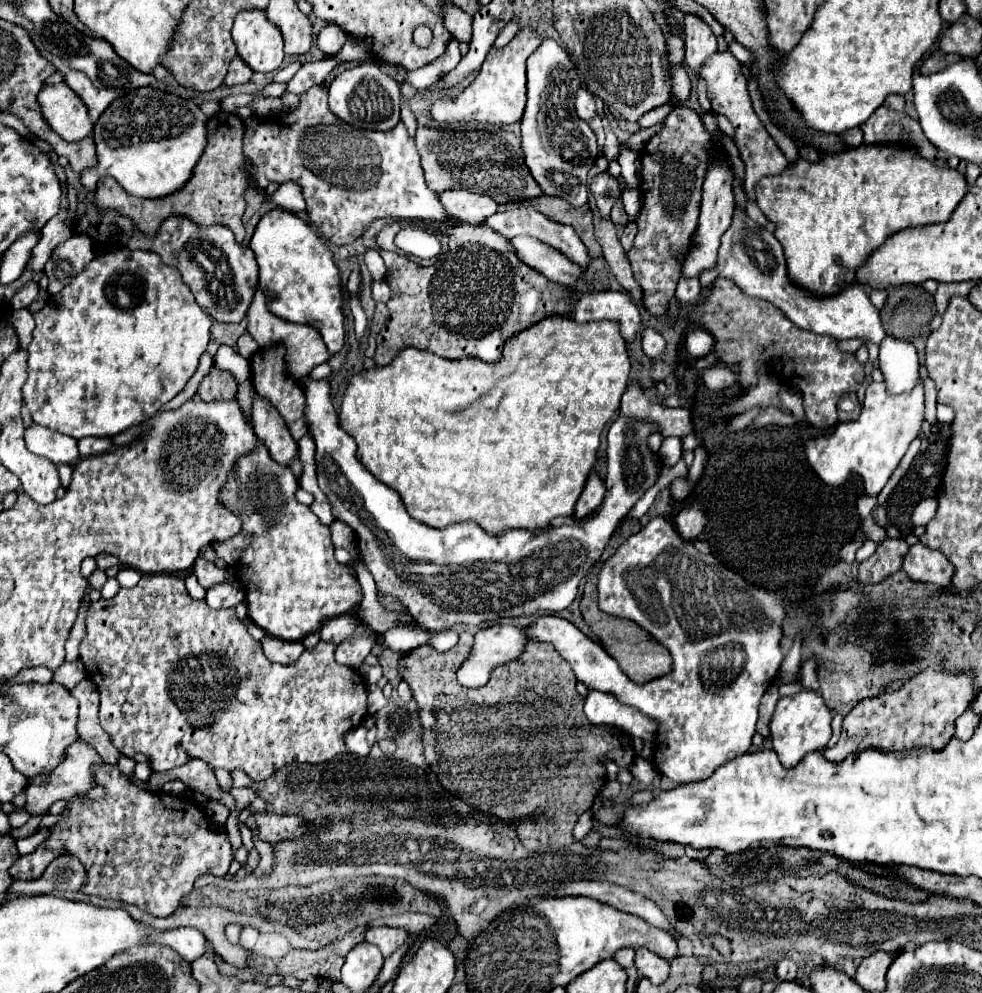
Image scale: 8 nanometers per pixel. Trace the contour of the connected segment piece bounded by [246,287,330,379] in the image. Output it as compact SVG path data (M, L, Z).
M256 287L254 291L254 297L252 297L252 303L250 303L250 309L248 309L248 333L254 337L254 341L260 345L260 347L268 347L268 345L274 345L274 343L284 343L286 345L286 367L288 367L288 373L296 379L302 379L306 377L316 365L324 363L330 359L330 353L328 352L320 334L314 327L308 327L308 325L296 325L296 323L288 323L276 315L272 315L268 309L266 309L266 297L262 293L260 287Z

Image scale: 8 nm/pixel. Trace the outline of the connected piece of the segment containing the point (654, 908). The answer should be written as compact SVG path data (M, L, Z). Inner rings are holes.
M596 881L566 883L564 887L558 887L556 891L550 891L548 895L558 895L558 897L562 897L562 895L584 895L584 897L592 897L592 899L596 899L600 903L606 903L606 905L612 905L612 907L616 907L620 911L642 917L650 925L668 931L676 941L684 939L678 931L672 931L672 925L668 923L666 915L660 911L660 907L654 901L646 899L640 893L628 891L628 889L612 885L612 883L596 883Z

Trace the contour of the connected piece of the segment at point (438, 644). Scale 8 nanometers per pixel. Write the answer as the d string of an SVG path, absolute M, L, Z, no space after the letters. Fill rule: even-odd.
M440 631L436 637L430 637L428 635L428 641L434 649L438 651L446 651L450 647L454 647L458 643L458 633L456 631Z

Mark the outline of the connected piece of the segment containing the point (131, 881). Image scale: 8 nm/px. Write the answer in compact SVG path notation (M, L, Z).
M102 765L94 771L94 779L98 785L106 787L106 797L102 801L86 801L84 797L72 799L70 807L64 811L62 821L52 827L52 835L46 843L42 843L34 853L22 855L14 865L10 875L16 879L38 879L48 863L64 853L76 855L88 871L88 883L84 885L86 895L98 895L104 899L118 899L156 915L168 917L172 911L180 907L184 895L188 895L194 887L194 881L200 875L216 875L224 877L228 873L232 861L232 845L226 831L214 829L214 821L192 803L188 797L176 797L170 793L152 793L138 785L134 785L116 765Z

